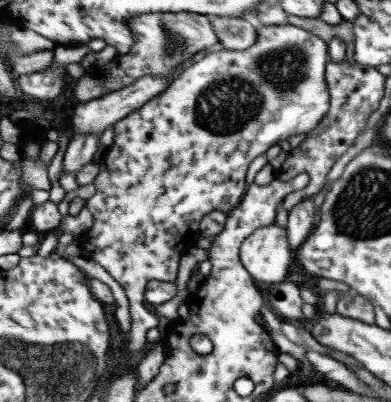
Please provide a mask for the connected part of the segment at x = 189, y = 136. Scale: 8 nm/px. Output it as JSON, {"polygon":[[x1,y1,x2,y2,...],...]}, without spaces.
{"polygon":[[257,23,257,28,259,29,259,40,250,49,236,51,224,48,212,51,208,55,202,55,195,62,192,62,192,67,183,69,181,76,177,75,177,80,172,82,172,85,166,89,162,96,156,96,144,107,137,109,131,116,122,119,115,125,115,142,108,149,106,161,102,163,101,174,96,179,97,193,89,199,88,208,94,215,95,220,94,225,84,235,83,256,102,265,124,287,128,295,132,313,129,355,136,367,140,365,140,357,136,357,136,355,144,354,144,351,146,351,151,328,150,323,153,323,153,318,143,311,143,303,146,303,148,286,151,281,160,280,176,283,178,273,180,273,180,263,182,263,184,255,188,255,188,251,195,247,202,237,200,223,204,221,204,215,208,215,212,211,223,211,228,215,234,212,242,203,244,197,247,196,249,185,246,183,246,179,248,179,250,165,260,155,268,153,274,145,284,143,286,139,290,139,294,135,312,134,323,124,324,118,331,112,332,96,327,80,327,67,332,60,330,44,323,37,292,25,264,26]]}

